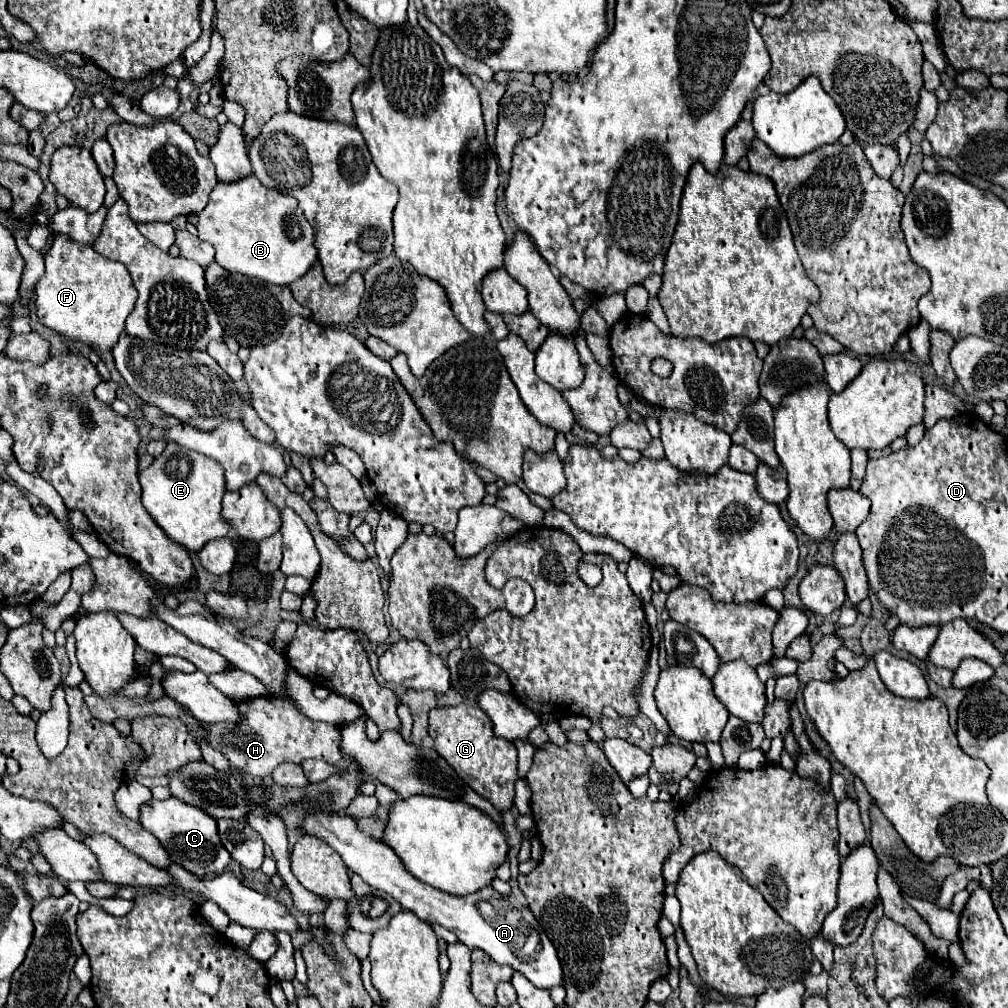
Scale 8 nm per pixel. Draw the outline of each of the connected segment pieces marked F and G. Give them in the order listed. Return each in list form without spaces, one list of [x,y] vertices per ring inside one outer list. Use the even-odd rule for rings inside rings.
[[[53,237],[53,247],[45,255],[45,275],[35,285],[35,315],[39,323],[97,353],[111,351],[125,329],[125,319],[133,311],[135,299],[137,291],[121,263],[101,257],[91,247],[69,241],[69,237]]]
[[[455,705],[429,711],[429,735],[435,741],[435,751],[455,769],[455,773],[485,797],[497,811],[507,811],[513,805],[517,781],[517,749],[493,735],[493,723],[475,705]]]

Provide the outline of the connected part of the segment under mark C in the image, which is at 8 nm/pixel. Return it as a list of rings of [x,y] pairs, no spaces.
[[[175,797],[163,801],[151,799],[143,803],[139,813],[139,823],[159,839],[159,843],[175,863],[189,869],[191,873],[197,873],[199,877],[219,875],[231,861],[229,853],[223,849],[219,841],[217,821],[213,821],[207,813],[201,813],[201,809],[193,809],[191,805],[185,805]]]

